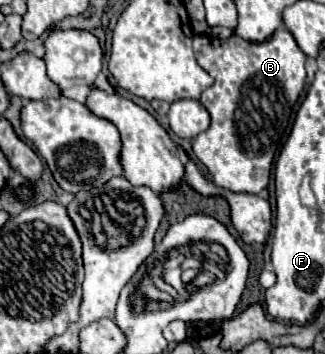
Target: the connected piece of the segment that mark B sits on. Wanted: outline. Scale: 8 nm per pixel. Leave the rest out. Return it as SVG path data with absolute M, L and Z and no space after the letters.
M278 27L264 43L246 43L236 35L232 35L228 41L220 41L214 35L196 35L192 43L198 65L214 77L214 85L200 97L200 103L210 113L210 127L192 139L192 151L208 169L214 185L232 193L260 193L268 187L274 155L280 151L288 135L286 121L292 121L294 105L304 91L306 55L300 51L286 27Z

